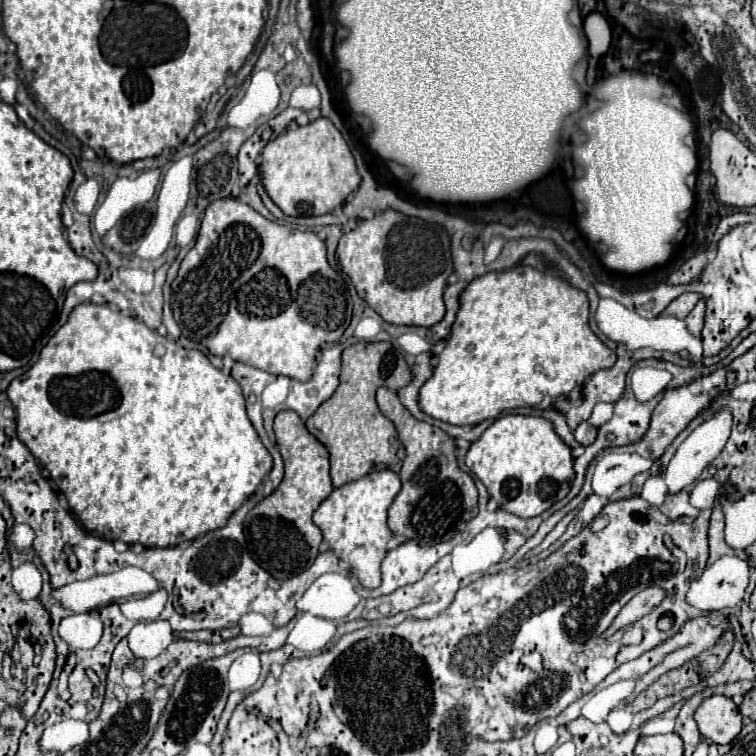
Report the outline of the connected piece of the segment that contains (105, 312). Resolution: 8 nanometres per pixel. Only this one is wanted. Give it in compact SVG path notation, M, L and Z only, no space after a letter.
M82 303L74 307L68 323L60 327L56 335L48 341L48 345L40 351L40 359L24 377L14 379L6 393L16 409L18 439L50 471L52 481L64 493L68 505L74 509L82 525L88 531L98 531L104 539L110 541L120 539L128 545L142 543L144 547L170 547L178 545L180 541L196 539L198 535L220 529L272 471L272 455L262 445L256 429L246 415L244 395L236 379L232 379L232 375L226 375L222 369L216 369L202 351L184 349L176 341L160 337L156 331L148 329L144 323L140 323L140 319L122 315L120 311L112 311L108 305Z

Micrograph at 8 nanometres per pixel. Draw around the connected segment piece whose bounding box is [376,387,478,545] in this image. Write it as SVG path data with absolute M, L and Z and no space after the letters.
M388 387L378 389L376 401L380 411L390 421L394 421L398 437L406 447L406 459L398 473L402 479L402 489L388 511L390 529L408 539L414 539L418 545L448 541L462 521L470 521L478 515L478 491L472 477L458 467L454 439L430 423L412 419L408 409Z

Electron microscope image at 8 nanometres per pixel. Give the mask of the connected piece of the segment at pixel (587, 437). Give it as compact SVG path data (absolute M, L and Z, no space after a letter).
M580 423L578 425L578 429L574 431L574 437L576 437L576 441L580 443L580 445L590 445L594 439L596 439L596 435L598 435L598 429L596 427L592 427L590 423Z

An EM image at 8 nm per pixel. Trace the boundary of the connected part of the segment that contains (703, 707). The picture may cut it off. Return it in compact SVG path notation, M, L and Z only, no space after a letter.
M712 695L696 709L696 723L704 739L712 743L730 743L742 729L742 715L732 699Z

